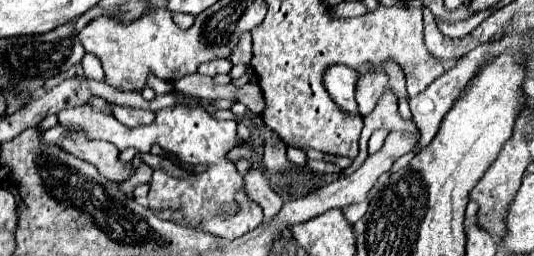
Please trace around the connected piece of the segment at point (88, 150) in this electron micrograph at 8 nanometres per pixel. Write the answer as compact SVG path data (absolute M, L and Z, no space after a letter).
M57 124L49 130L45 130L43 140L47 144L55 142L65 152L75 152L77 158L93 164L99 170L99 174L103 174L105 178L123 182L123 180L131 178L131 174L133 174L133 164L121 162L119 150L113 144L109 144L105 140L91 140L83 130L75 130L75 128Z

